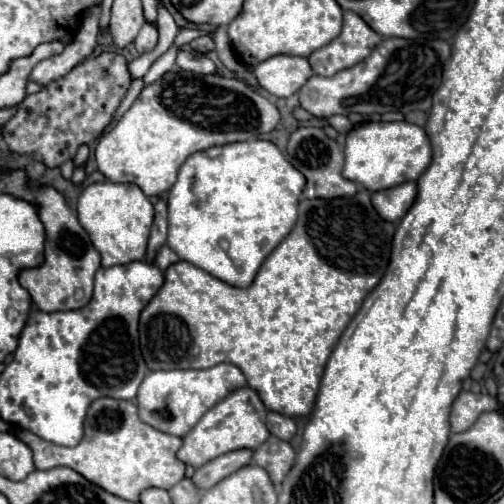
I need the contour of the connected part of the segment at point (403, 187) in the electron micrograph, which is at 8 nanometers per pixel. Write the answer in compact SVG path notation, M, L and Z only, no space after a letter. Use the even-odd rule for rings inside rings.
M404 182L400 186L394 186L382 192L374 192L372 202L378 214L382 214L382 218L386 218L388 222L396 222L404 218L406 210L410 210L416 198L416 192L418 192L416 182Z

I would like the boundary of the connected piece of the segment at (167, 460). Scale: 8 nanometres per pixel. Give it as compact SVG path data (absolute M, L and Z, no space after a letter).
M98 398L88 410L84 430L86 434L82 442L74 448L56 446L52 442L38 438L28 430L20 430L16 436L22 438L22 442L26 442L34 450L34 466L38 470L48 470L54 466L70 466L72 470L78 470L86 480L130 502L138 502L140 492L146 488L170 490L184 478L186 464L176 458L176 452L182 446L182 438L164 434L144 424L138 418L138 408L134 402Z

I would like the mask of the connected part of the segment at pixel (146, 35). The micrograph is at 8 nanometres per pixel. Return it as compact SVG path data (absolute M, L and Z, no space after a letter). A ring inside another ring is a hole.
M144 24L142 30L140 30L140 34L136 36L134 44L136 44L136 50L140 54L154 50L154 46L158 44L158 30L156 30L156 26L154 24Z

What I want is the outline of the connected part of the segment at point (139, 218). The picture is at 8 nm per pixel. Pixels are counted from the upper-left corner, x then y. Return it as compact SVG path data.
M110 180L94 182L84 188L78 198L78 220L88 232L92 244L102 256L102 266L128 264L144 260L150 226L154 220L154 206L136 184L116 184Z

